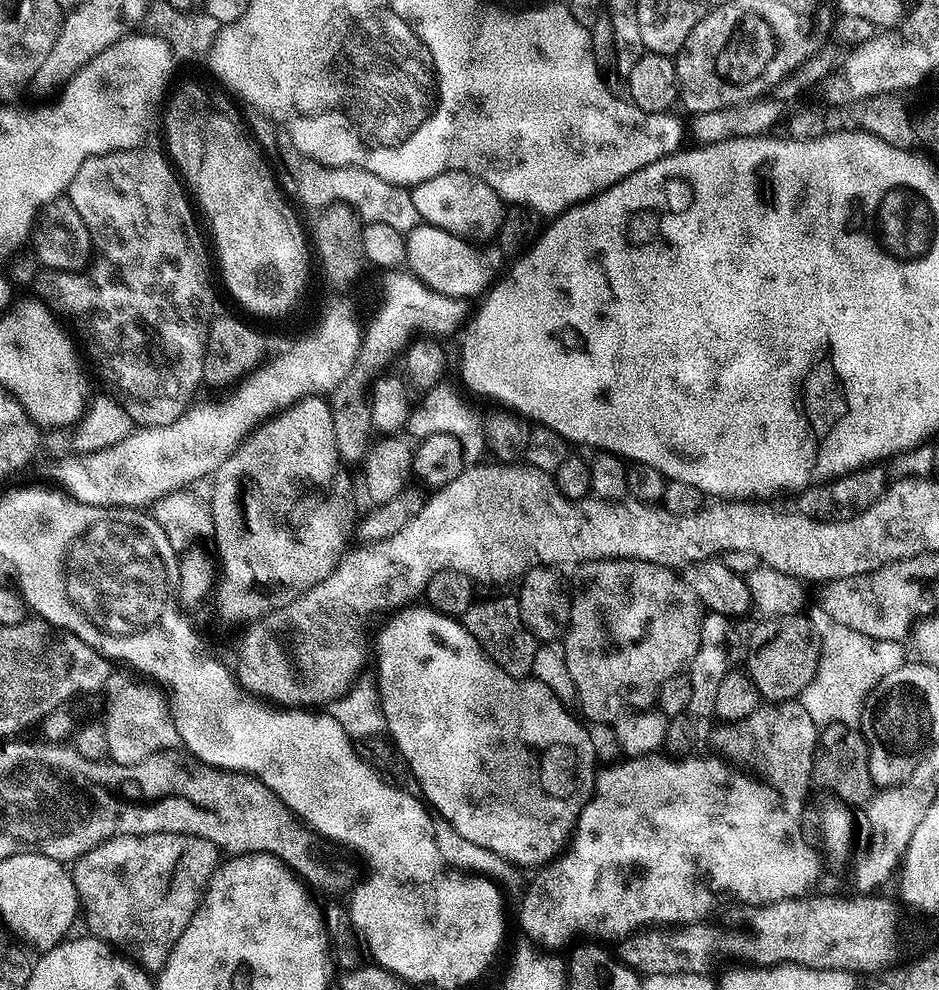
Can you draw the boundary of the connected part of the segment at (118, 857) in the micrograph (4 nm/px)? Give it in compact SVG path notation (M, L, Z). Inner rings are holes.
M146 834L145 836L115 836L103 840L71 865L82 920L97 940L111 944L117 952L140 965L149 974L159 974L170 950L182 938L182 930L202 903L208 880L216 873L222 853L206 838L186 834Z

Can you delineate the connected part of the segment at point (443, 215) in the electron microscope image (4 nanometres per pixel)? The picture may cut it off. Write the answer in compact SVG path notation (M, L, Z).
M465 172L438 174L438 178L430 178L415 185L411 193L414 207L418 209L420 219L425 224L438 226L438 230L446 230L458 238L473 242L492 242L500 235L506 205L498 193L490 190L490 186L482 182L482 178L474 178L474 174Z

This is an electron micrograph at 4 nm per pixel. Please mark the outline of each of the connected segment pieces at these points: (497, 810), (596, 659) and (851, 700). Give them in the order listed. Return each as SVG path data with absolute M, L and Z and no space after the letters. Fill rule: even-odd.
M421 606L401 608L395 614L387 617L388 625L374 636L374 666L375 681L379 685L381 710L385 716L387 735L391 743L404 761L407 771L416 779L420 792L429 800L431 811L439 819L445 820L462 838L474 842L474 846L482 846L486 850L494 850L498 858L506 858L511 864L521 870L539 869L551 864L565 851L570 837L575 829L576 820L582 814L586 802L592 797L596 785L598 761L591 742L589 729L579 719L571 716L569 705L563 704L555 697L554 691L535 678L518 682L517 677L508 676L506 670L497 668L487 659L476 646L476 639L468 635L461 621L456 618L446 618L441 612Z
M589 560L579 565L577 572L576 593L570 596L568 623L562 636L566 665L583 719L611 725L629 710L651 709L662 682L681 675L692 663L700 645L702 605L694 590L686 586L683 575L654 562Z
M828 626L820 637L816 673L800 693L798 703L818 726L845 724L845 729L859 729L864 699L886 674L894 674L906 662L904 646L898 640L879 640L870 638L870 634L858 634L858 630L846 630L846 626Z

